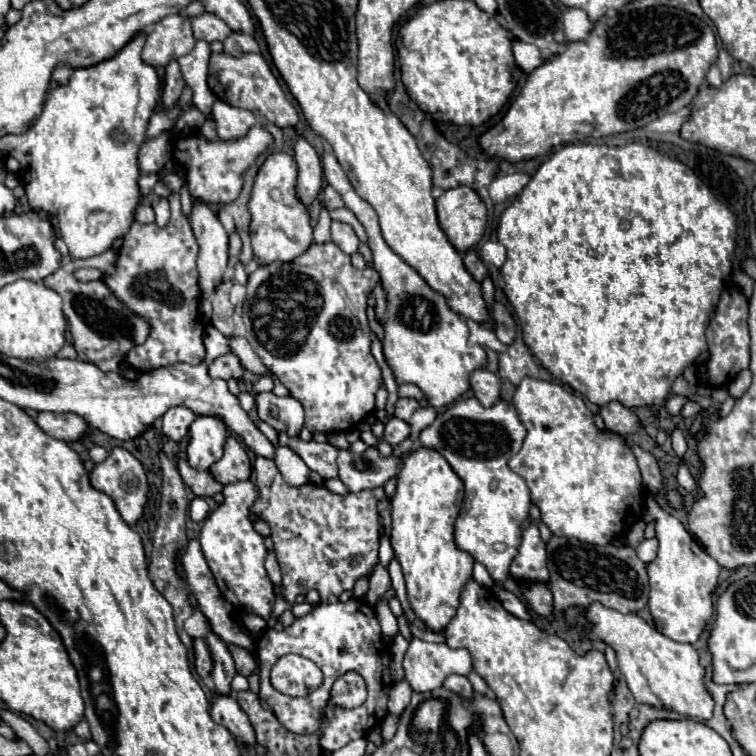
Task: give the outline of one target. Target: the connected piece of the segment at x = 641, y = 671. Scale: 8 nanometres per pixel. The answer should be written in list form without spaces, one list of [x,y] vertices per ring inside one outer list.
[[[593,603],[585,615],[593,625],[587,629],[589,639],[601,639],[617,651],[619,671],[623,673],[627,687],[631,689],[637,703],[669,709],[689,719],[707,721],[713,717],[713,697],[705,687],[705,667],[699,661],[699,653],[689,643],[677,643],[655,627],[647,625],[635,613],[619,613],[615,609]]]

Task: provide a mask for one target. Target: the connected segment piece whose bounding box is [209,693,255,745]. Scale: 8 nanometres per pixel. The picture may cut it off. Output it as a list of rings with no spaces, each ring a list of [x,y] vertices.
[[[215,693],[211,707],[209,707],[209,713],[211,713],[213,721],[227,727],[241,743],[255,745],[255,733],[253,733],[253,727],[249,725],[249,717],[241,709],[241,705],[237,703],[235,697]]]

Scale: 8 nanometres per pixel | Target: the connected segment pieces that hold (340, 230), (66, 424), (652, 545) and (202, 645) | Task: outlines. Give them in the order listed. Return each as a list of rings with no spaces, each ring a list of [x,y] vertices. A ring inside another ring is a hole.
[[[333,221],[333,225],[331,225],[331,237],[333,237],[333,243],[339,245],[341,251],[347,253],[347,255],[353,255],[359,249],[359,239],[357,239],[353,227],[347,225],[347,223]]]
[[[37,413],[35,423],[61,441],[77,441],[87,431],[87,423],[73,413]]]
[[[655,537],[645,539],[635,551],[637,551],[637,557],[639,557],[643,563],[653,561],[653,557],[657,557],[657,539],[655,539]]]
[[[195,639],[193,649],[195,649],[195,671],[199,673],[199,677],[207,677],[211,673],[211,667],[213,667],[207,643],[203,639]]]

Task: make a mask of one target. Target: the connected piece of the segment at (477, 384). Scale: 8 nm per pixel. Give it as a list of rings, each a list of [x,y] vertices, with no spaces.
[[[477,369],[471,373],[471,389],[473,389],[475,397],[481,401],[481,405],[489,407],[499,401],[501,379],[487,369]]]

